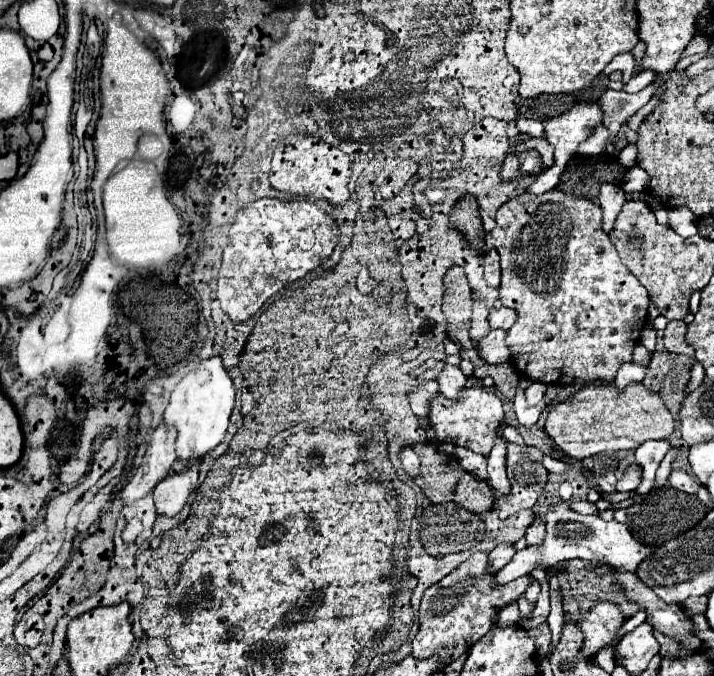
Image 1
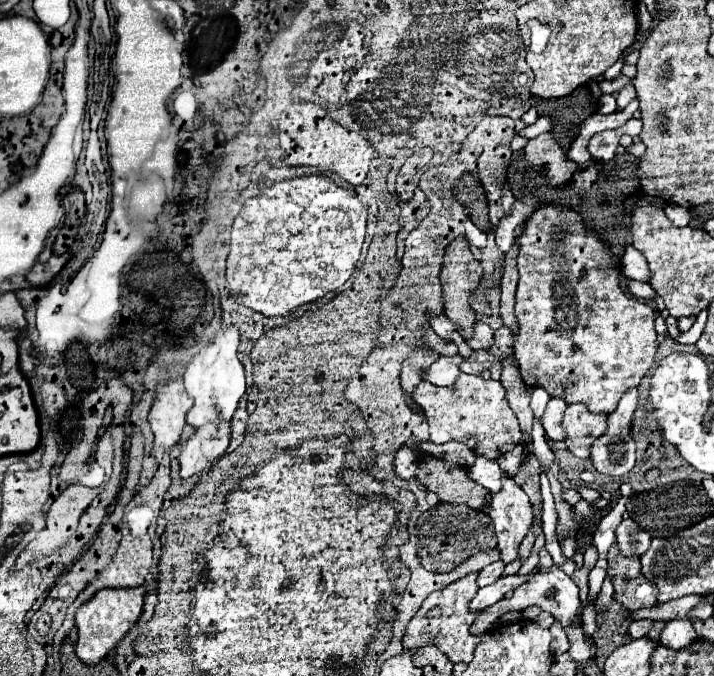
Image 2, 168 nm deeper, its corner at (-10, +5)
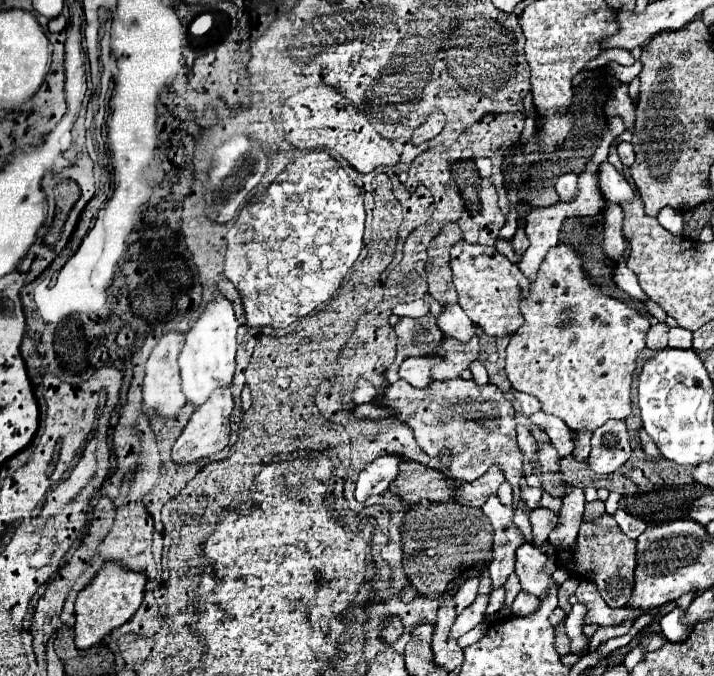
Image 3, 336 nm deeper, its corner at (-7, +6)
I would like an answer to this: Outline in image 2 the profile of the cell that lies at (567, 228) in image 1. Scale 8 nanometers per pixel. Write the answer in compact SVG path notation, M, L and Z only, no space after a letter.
M544 205L538 207L522 225L522 233L518 237L518 273L520 273L520 281L518 281L518 289L516 289L516 317L518 317L518 325L520 331L516 335L514 341L514 357L520 363L520 373L522 373L522 381L530 387L544 387L548 391L550 397L562 397L566 403L586 403L590 411L594 413L612 413L618 405L618 399L624 395L626 389L636 387L640 383L640 379L650 371L652 363L654 363L654 355L656 355L656 331L654 331L654 319L656 319L656 311L652 309L652 305L644 299L636 299L634 295L626 295L620 289L620 271L614 265L614 255L610 251L608 241L598 233L598 231L590 231L584 225L584 219L580 217L578 211L566 207L566 205Z

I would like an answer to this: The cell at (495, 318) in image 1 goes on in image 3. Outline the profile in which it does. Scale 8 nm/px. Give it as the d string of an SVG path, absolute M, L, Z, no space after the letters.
M445 336L433 356L439 356L441 362L431 368L431 382L445 382L457 378L473 360L479 358L479 338L473 336L469 342L459 342L451 336Z

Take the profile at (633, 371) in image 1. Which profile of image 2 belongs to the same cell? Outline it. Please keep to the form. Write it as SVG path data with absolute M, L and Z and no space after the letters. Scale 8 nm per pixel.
M630 387L614 413L608 415L608 431L598 437L592 447L592 465L612 477L622 477L630 473L636 461L636 445L630 435L630 421L638 405L638 387Z

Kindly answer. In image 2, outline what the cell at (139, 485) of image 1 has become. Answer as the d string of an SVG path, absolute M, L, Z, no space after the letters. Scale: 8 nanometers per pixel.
M180 377L172 379L168 385L158 389L156 403L152 405L152 411L148 415L152 433L154 433L152 453L154 453L156 461L162 461L162 457L174 445L178 445L190 407L192 407L192 403L182 387Z

